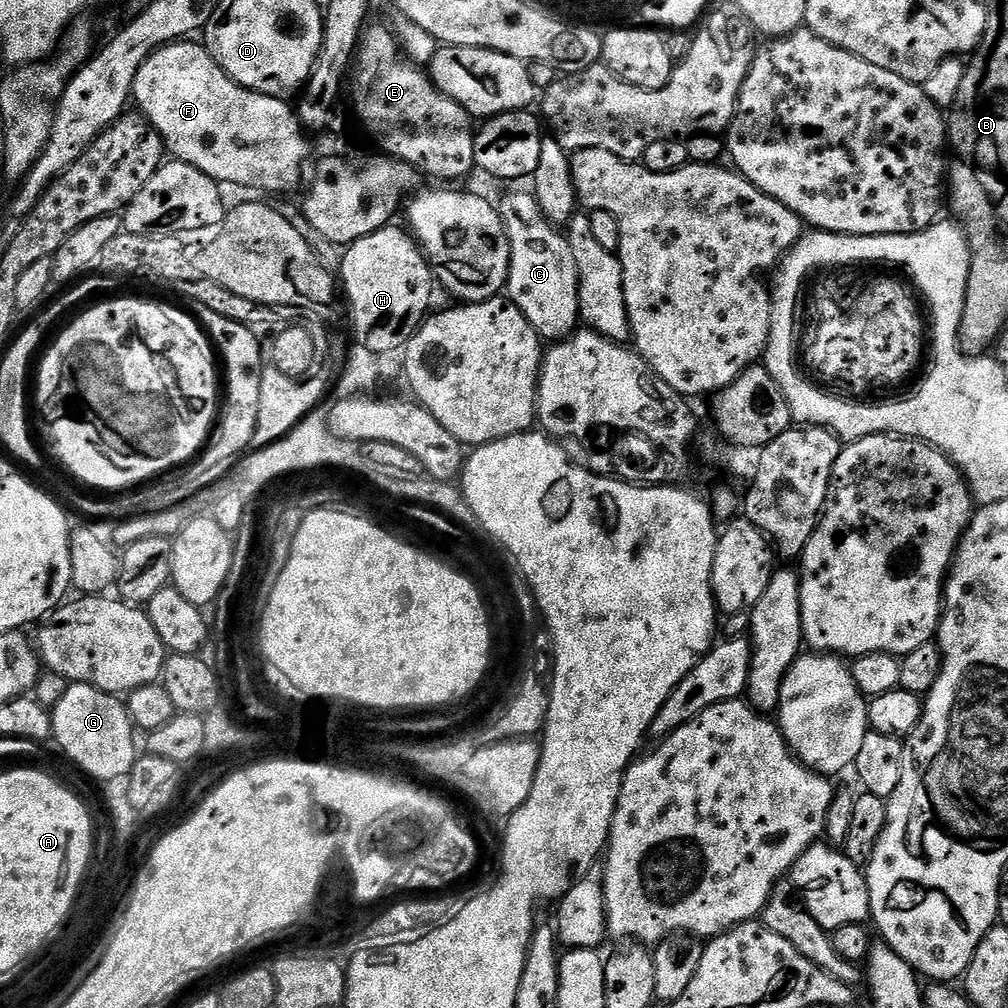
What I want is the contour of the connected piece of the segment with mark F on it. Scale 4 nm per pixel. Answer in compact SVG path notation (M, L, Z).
M177 42L174 44L165 44L164 47L156 49L156 53L149 58L145 64L140 67L136 75L136 81L132 84L132 94L134 104L137 109L150 121L153 128L158 130L158 134L164 139L167 151L172 152L177 161L182 164L189 164L198 170L202 170L202 174L206 174L211 180L219 182L221 185L237 184L240 188L261 188L264 192L288 192L300 180L300 171L304 168L304 163L308 160L312 148L308 145L309 133L300 123L300 117L297 109L292 108L287 99L278 96L264 96L261 92L251 92L250 89L242 87L235 80L225 74L220 68L220 64L212 57L211 52L203 43L192 44L196 42Z

